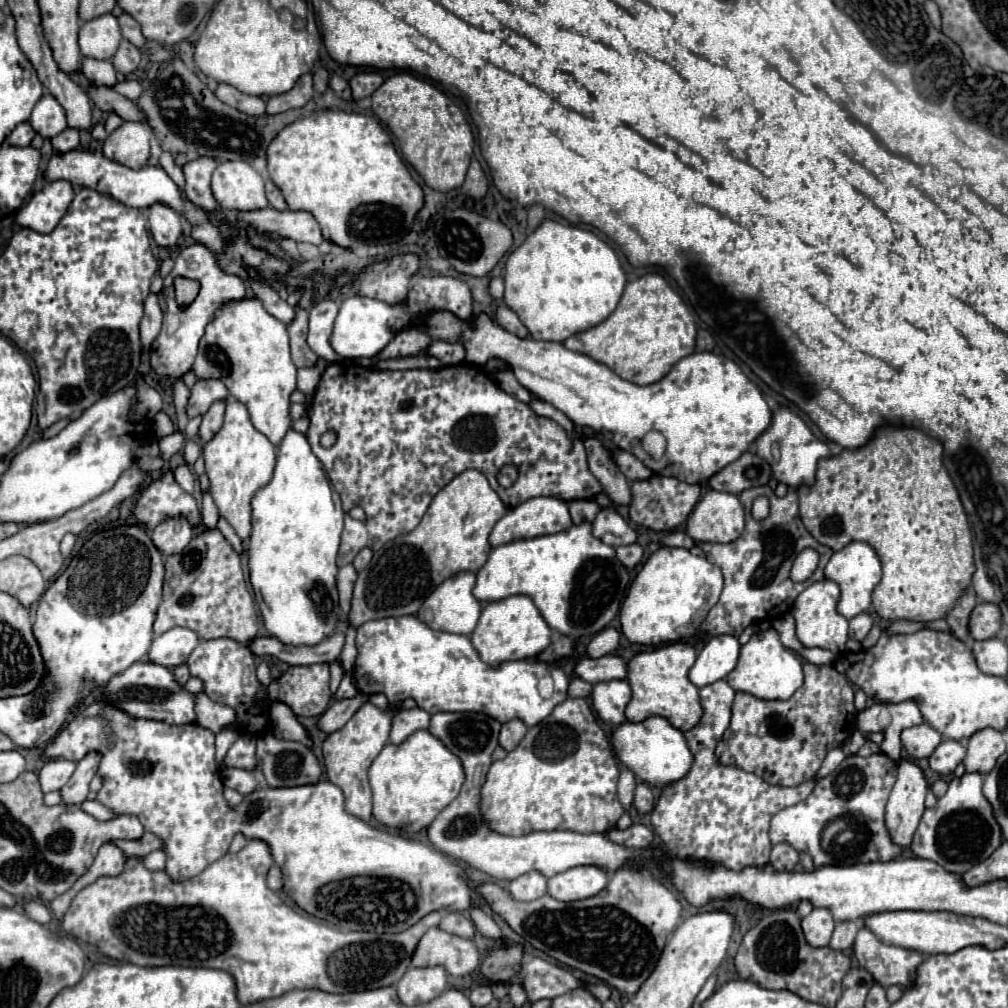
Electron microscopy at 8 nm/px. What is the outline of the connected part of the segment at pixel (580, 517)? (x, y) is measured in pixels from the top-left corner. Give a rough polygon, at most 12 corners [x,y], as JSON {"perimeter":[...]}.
{"perimeter":[[572,500],[568,508],[574,524],[592,522],[598,514],[594,500]]}

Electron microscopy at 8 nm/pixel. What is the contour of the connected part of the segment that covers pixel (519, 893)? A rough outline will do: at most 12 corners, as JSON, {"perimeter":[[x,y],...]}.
{"perimeter":[[536,870],[510,882],[516,900],[536,900],[546,894],[546,876]]}

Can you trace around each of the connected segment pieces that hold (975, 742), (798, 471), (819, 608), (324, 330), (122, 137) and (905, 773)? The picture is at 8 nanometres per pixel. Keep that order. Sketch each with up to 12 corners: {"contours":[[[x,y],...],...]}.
{"contours":[[[1000,730],[970,736],[966,772],[988,774],[1006,752]],[[788,406],[772,412],[756,454],[778,482],[814,482],[830,448]],[[810,584],[794,602],[796,636],[806,648],[842,654],[848,620],[838,584]],[[338,304],[310,310],[308,346],[328,364],[342,360],[330,346]],[[124,122],[104,140],[104,156],[128,168],[150,158],[146,124]],[[912,760],[898,764],[886,806],[894,844],[912,842],[928,782]]]}

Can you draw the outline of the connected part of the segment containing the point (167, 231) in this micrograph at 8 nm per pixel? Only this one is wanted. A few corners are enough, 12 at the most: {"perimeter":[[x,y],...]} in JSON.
{"perimeter":[[154,204],[149,231],[158,246],[174,246],[182,218],[164,204]]}

